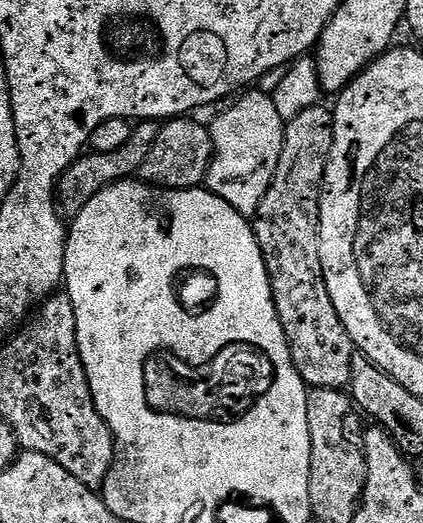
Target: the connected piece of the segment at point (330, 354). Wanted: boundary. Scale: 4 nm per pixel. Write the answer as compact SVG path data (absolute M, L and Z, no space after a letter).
M321 103L314 105L286 124L279 167L251 224L267 267L279 323L299 375L306 386L344 390L353 379L355 346L331 303L319 259L321 194L333 146L333 110L324 107Z

